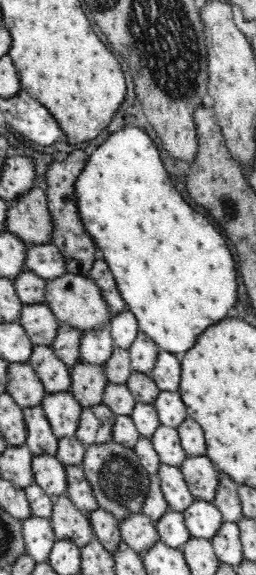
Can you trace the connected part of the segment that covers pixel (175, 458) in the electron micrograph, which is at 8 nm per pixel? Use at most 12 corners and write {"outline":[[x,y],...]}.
{"outline":[[160,424],[152,445],[161,464],[180,469],[188,457],[177,429]]}

